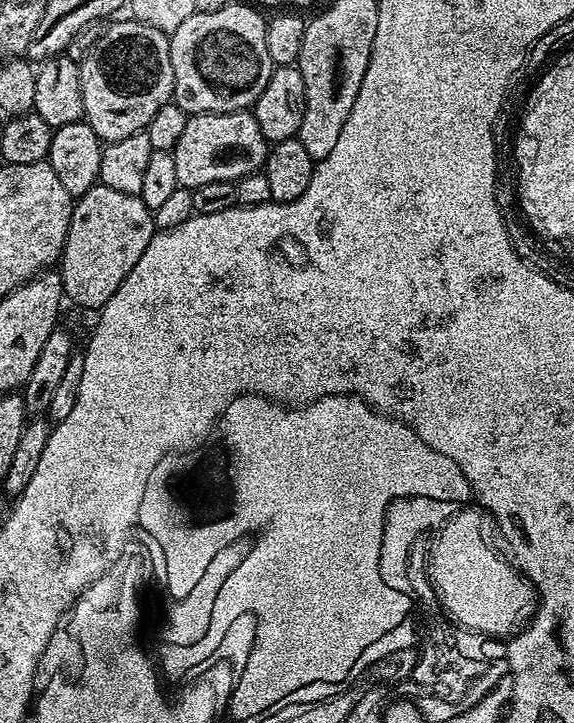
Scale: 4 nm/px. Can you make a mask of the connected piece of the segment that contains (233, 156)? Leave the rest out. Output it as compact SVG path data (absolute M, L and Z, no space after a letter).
M247 111L189 115L171 153L180 188L191 190L198 186L210 186L214 182L235 182L246 174L261 171L269 149L269 141L265 140L262 130L258 130L255 115Z

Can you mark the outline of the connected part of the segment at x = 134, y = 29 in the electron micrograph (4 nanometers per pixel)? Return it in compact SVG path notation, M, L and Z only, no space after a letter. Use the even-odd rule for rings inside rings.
M135 18L127 19L117 19L112 22L117 24L110 25L100 37L97 35L92 41L92 48L86 54L86 58L78 61L84 120L92 127L94 134L98 134L101 142L130 138L130 134L145 131L150 118L154 118L154 114L158 114L158 110L162 110L162 106L172 100L174 66L170 63L169 33Z

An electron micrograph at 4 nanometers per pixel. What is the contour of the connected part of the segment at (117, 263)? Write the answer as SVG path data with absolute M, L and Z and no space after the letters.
M99 182L90 190L86 190L86 194L73 203L64 253L58 261L60 283L65 297L69 301L72 299L80 308L93 310L99 310L106 302L110 302L114 290L118 290L118 286L126 282L126 274L130 274L130 270L138 266L138 258L142 258L146 246L150 246L153 236L158 231L158 225L152 221L152 216L153 209L148 208L139 195L122 194L122 190L114 190L113 187Z

